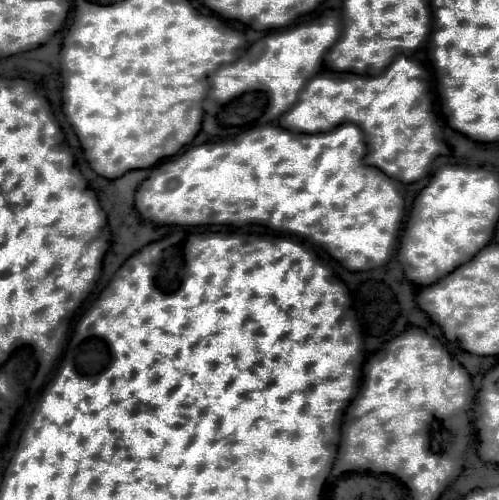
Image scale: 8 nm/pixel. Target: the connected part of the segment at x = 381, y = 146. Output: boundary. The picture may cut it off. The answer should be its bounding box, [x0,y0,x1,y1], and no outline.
[277,56,449,184]

